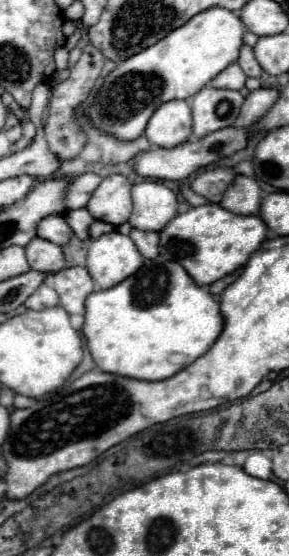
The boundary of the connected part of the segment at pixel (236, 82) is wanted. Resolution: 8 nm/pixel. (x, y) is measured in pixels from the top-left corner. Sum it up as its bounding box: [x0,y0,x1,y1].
[211,63,245,89]

